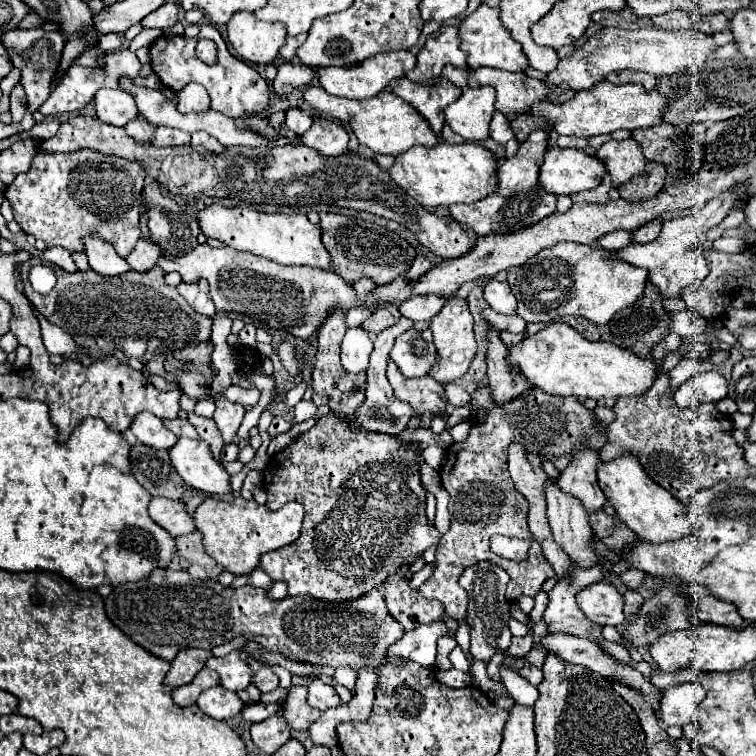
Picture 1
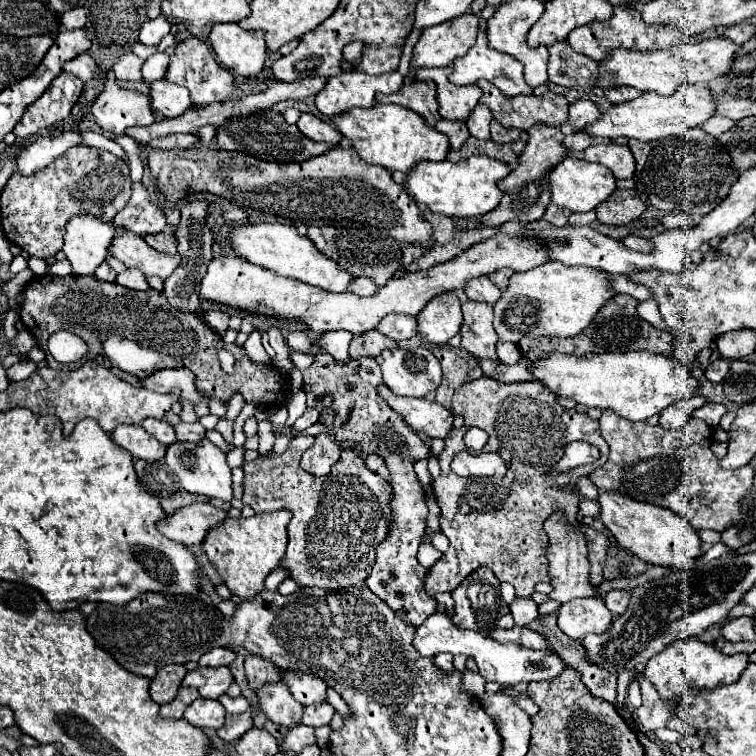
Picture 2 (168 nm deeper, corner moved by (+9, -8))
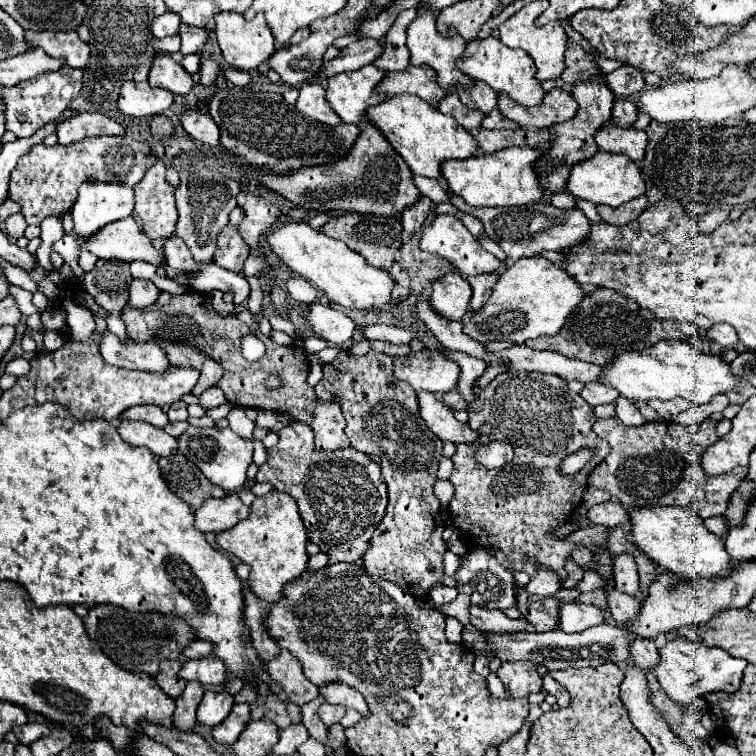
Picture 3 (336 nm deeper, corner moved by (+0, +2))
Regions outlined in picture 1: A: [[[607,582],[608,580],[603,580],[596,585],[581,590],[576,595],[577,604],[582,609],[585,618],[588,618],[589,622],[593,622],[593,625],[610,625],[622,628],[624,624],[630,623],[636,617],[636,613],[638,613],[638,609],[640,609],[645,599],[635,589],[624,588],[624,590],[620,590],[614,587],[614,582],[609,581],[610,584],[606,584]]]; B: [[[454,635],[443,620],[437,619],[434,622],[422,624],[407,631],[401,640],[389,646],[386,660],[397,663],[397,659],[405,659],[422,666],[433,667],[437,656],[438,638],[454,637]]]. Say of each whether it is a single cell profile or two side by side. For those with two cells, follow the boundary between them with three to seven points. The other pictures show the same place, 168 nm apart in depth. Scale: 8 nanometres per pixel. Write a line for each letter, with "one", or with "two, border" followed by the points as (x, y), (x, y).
A: two, border (622, 590), (622, 611), (626, 622)
B: one

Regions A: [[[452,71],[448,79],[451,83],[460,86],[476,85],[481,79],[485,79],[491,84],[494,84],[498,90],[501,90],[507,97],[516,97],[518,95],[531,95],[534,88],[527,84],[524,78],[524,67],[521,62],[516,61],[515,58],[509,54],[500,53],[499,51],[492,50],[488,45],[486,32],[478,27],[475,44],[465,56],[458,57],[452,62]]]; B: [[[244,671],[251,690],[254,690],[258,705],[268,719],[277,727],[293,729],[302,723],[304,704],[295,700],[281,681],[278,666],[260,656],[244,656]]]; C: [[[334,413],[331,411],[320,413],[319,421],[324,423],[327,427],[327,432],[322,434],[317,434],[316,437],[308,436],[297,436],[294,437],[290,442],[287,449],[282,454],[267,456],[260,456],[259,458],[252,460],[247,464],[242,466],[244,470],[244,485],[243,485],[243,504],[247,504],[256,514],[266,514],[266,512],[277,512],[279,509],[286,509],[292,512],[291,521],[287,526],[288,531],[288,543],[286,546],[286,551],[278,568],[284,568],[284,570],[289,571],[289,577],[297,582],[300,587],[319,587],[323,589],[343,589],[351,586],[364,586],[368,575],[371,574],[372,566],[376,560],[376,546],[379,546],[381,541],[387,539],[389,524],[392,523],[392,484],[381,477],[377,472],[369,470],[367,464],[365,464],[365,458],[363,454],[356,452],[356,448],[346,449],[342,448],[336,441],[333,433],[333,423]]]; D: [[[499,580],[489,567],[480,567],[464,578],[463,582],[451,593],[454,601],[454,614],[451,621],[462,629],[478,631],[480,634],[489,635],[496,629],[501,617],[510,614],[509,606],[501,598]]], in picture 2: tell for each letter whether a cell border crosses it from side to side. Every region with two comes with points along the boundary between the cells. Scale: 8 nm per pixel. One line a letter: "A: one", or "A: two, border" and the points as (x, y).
A: one
B: two, border (280, 681), (267, 682), (255, 692)
C: two, border (315, 437), (299, 461), (306, 471), (315, 476), (325, 474), (330, 469), (342, 448)
D: one

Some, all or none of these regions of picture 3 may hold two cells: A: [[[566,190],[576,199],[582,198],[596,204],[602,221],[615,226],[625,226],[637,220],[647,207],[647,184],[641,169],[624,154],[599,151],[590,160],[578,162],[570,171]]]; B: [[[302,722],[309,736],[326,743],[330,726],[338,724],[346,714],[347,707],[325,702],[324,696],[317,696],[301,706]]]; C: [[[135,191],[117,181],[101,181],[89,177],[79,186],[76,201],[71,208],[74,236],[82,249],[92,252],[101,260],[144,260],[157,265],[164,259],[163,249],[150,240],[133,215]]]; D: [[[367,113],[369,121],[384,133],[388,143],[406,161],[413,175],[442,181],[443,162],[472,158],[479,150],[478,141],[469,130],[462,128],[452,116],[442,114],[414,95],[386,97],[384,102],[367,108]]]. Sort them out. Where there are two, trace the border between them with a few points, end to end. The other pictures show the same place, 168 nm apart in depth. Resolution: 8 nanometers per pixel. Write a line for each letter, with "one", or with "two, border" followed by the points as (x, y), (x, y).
A: two, border (644, 195), (629, 199), (616, 207), (604, 204), (597, 205)
B: two, border (324, 700), (319, 706), (317, 713), (321, 721), (328, 728)
C: two, border (132, 215), (106, 223), (92, 235), (78, 239)
D: one

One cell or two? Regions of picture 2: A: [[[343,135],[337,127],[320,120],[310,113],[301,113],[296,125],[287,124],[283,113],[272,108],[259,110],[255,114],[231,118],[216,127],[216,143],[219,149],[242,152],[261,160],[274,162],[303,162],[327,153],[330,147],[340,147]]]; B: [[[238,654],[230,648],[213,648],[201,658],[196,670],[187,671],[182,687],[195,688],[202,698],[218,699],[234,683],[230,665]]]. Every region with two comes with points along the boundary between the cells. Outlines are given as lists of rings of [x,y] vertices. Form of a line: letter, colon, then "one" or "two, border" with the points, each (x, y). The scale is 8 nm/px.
A: two, border (296, 125), (306, 137), (314, 141), (324, 142), (329, 147)
B: two, border (198, 666), (214, 666), (229, 667)

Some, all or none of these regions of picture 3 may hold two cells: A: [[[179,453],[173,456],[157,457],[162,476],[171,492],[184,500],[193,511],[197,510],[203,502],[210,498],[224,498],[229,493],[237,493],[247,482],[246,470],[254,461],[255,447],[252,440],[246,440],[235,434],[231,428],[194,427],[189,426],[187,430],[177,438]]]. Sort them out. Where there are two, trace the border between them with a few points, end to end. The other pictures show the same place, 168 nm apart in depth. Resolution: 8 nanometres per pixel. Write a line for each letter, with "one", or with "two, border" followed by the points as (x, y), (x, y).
A: two, border (179, 453), (181, 452), (185, 455), (203, 475), (214, 484), (219, 485), (227, 493)

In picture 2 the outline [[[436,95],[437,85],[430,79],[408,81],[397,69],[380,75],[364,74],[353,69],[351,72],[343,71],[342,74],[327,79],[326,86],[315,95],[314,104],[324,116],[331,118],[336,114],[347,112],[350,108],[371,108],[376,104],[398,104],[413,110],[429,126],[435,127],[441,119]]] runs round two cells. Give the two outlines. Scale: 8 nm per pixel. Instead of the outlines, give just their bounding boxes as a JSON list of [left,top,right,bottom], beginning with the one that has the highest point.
[[314,69,406,117],[375,79,441,127]]

